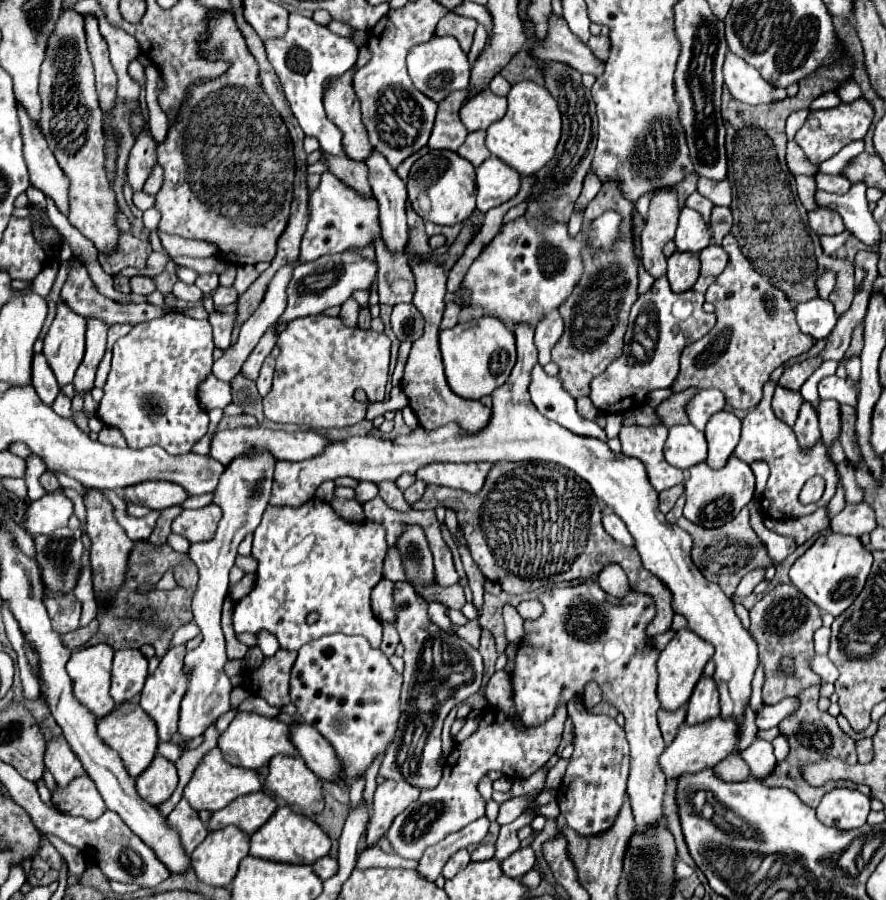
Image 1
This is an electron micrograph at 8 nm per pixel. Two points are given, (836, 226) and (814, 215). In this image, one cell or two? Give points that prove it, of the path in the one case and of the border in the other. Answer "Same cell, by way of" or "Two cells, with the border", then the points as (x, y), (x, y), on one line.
Same cell, by way of (830, 228), (825, 215)

